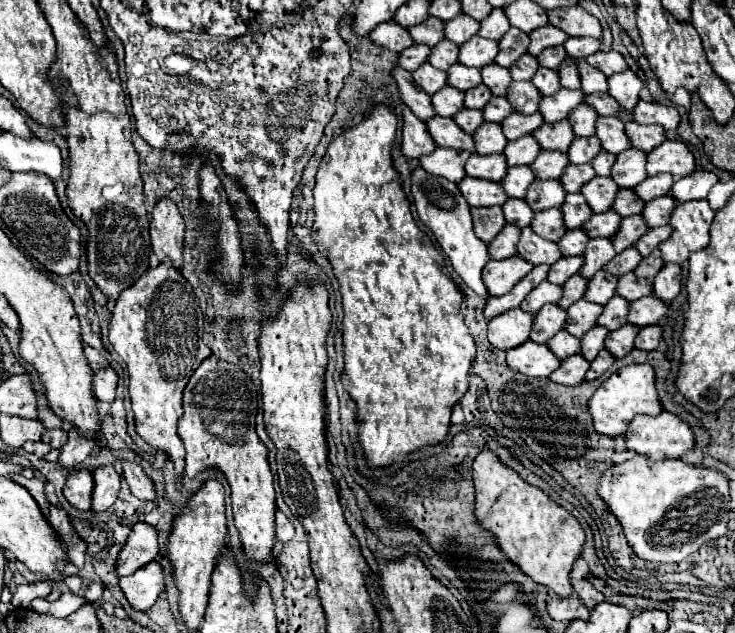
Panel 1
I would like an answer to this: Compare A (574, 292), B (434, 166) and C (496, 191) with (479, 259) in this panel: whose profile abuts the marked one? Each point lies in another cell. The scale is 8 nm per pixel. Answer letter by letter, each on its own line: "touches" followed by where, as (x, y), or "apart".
A: apart
B: touches (435, 175)
C: touches (463, 195)

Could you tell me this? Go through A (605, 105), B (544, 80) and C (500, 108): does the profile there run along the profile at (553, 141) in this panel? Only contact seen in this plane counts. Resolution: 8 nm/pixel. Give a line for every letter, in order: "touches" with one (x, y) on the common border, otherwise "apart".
A: apart
B: apart
C: apart

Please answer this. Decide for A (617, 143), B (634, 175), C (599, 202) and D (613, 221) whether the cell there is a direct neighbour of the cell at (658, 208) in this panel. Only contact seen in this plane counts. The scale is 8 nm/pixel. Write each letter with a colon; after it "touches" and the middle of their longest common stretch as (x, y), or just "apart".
A: apart
B: apart
C: apart
D: apart

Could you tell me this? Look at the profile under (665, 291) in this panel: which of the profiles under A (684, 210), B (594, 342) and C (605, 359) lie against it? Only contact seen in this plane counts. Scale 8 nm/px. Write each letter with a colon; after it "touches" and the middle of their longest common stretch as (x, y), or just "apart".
A: touches (673, 263)
B: apart
C: apart

